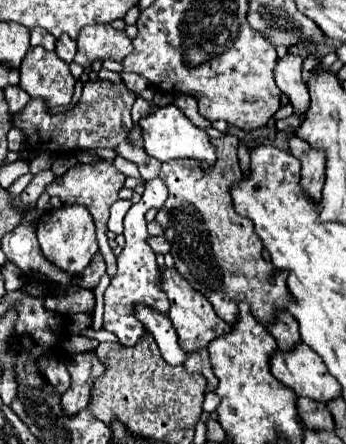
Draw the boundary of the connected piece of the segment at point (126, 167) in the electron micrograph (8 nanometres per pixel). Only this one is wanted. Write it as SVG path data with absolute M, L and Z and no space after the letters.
M116 156L112 162L114 166L127 177L141 178L138 167L136 164L127 161L121 156Z

